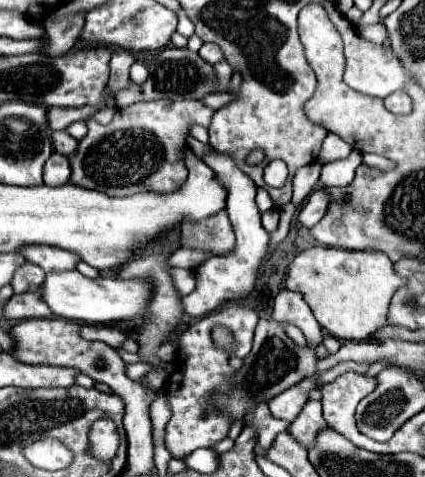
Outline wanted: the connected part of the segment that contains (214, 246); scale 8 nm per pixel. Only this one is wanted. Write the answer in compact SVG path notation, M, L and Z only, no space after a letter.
M218 210L216 216L202 218L198 222L186 222L180 228L184 246L202 248L216 254L226 254L234 246L234 232L226 210Z

